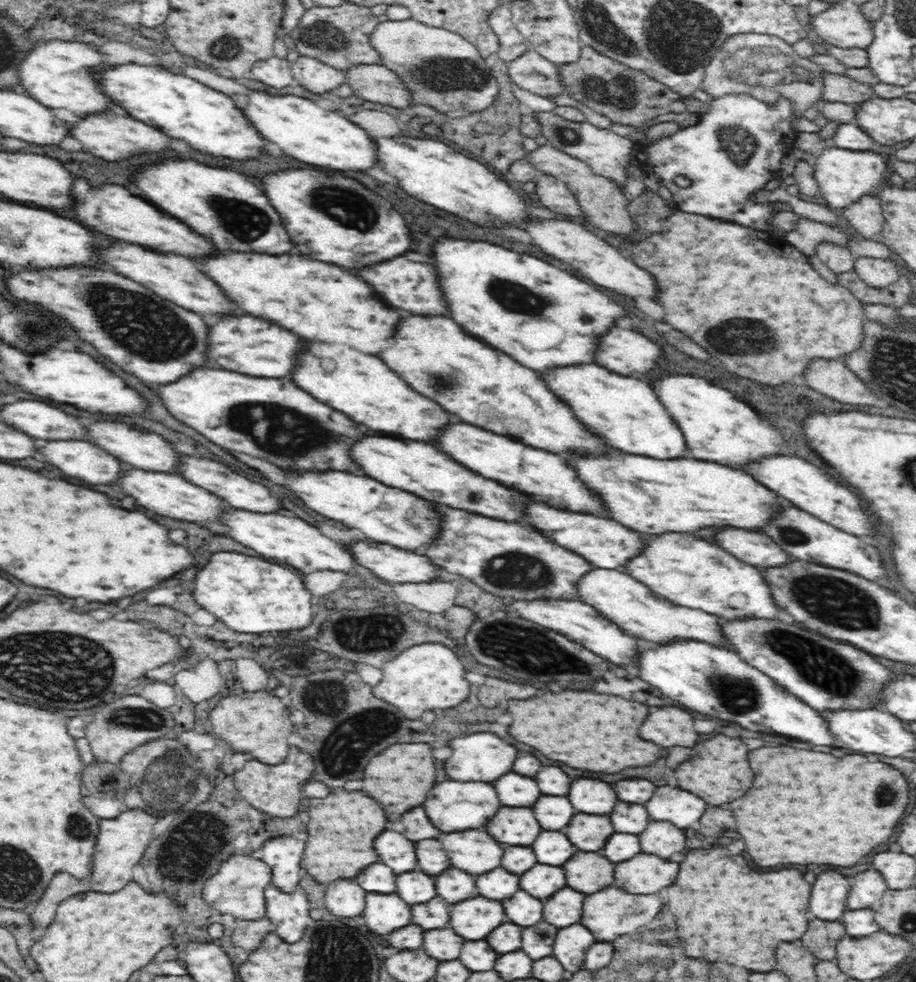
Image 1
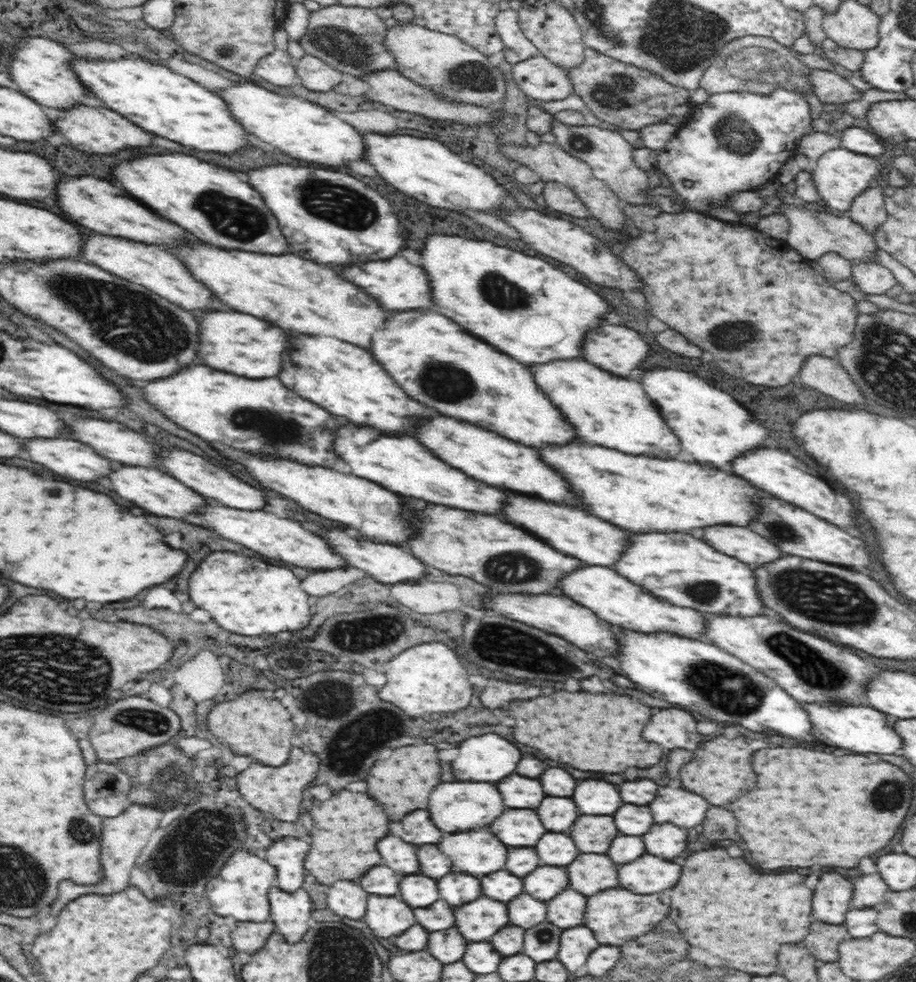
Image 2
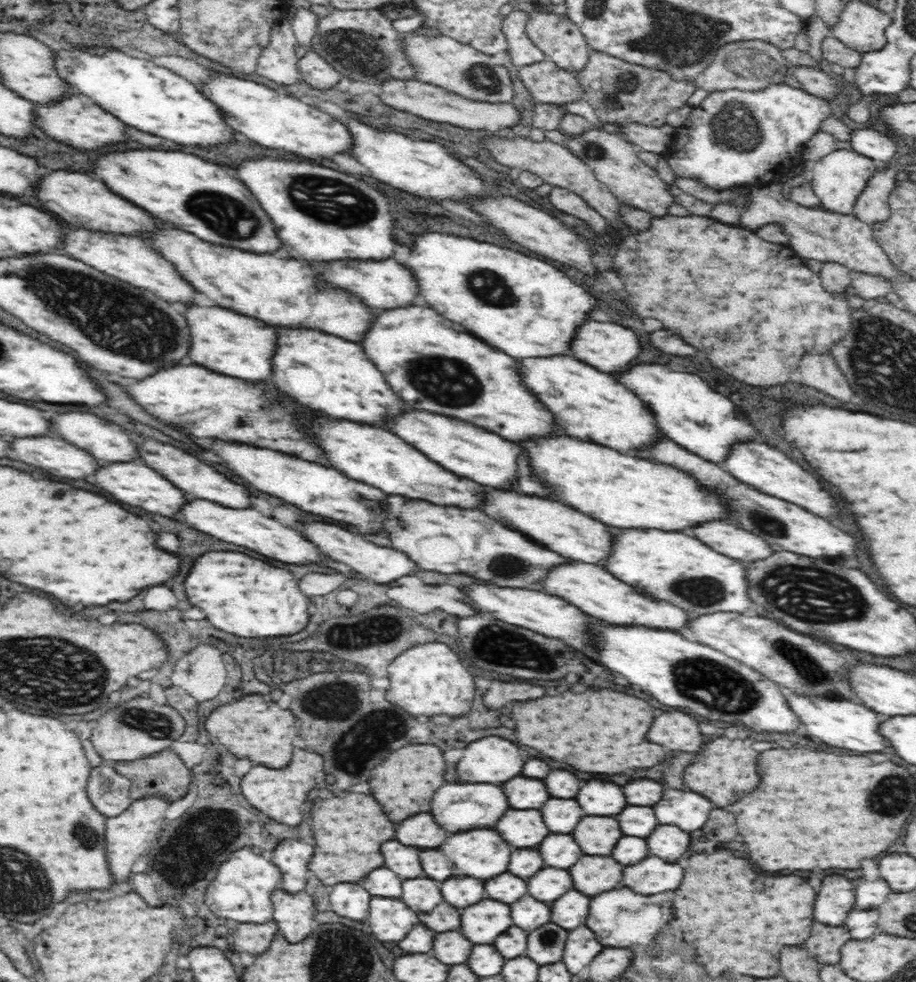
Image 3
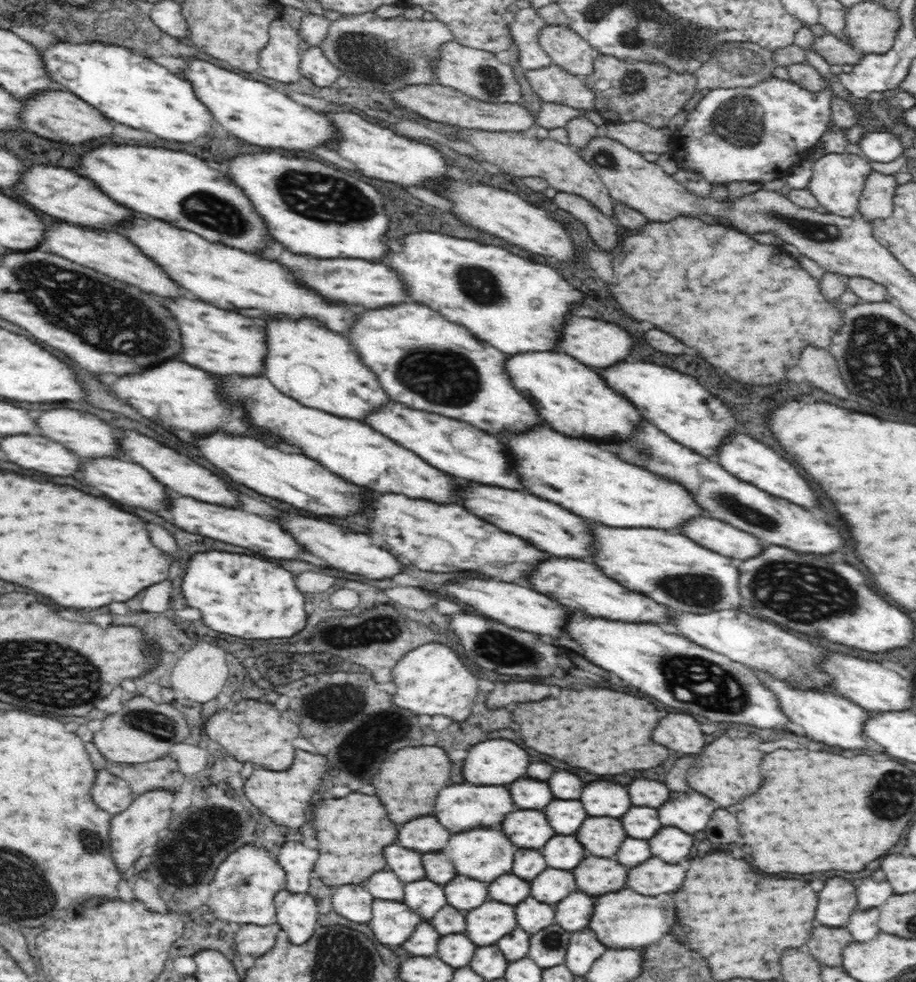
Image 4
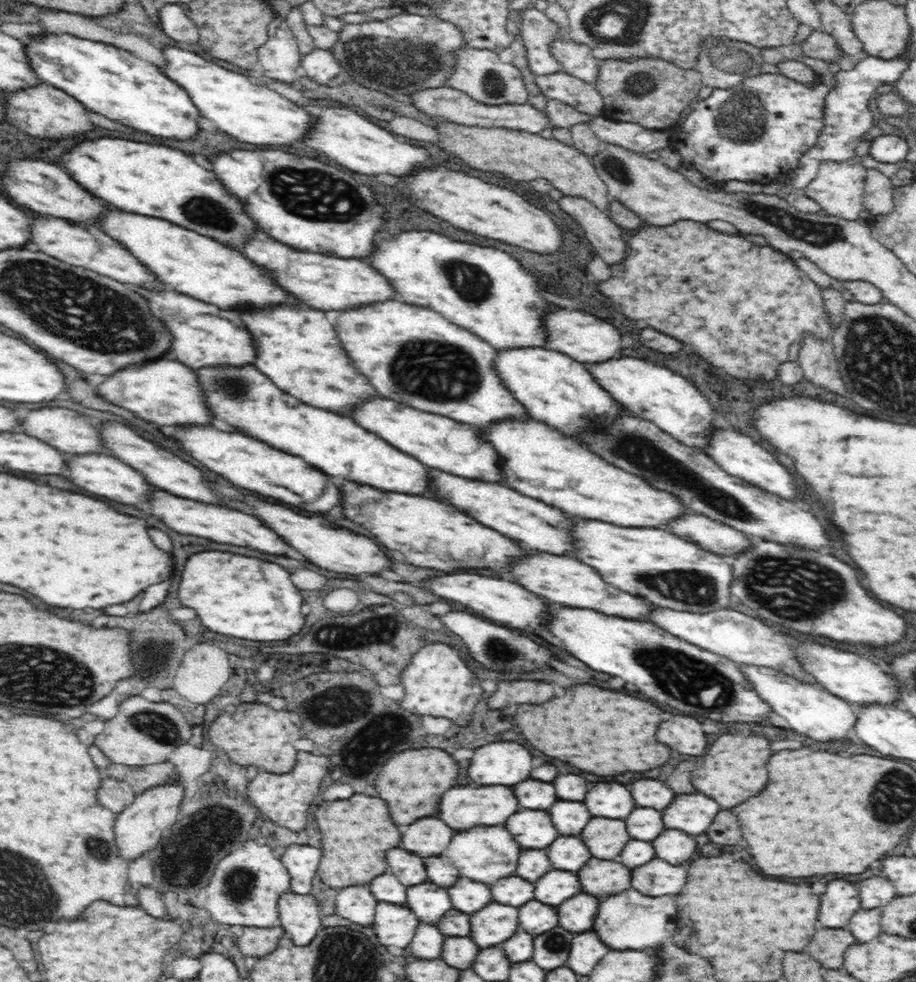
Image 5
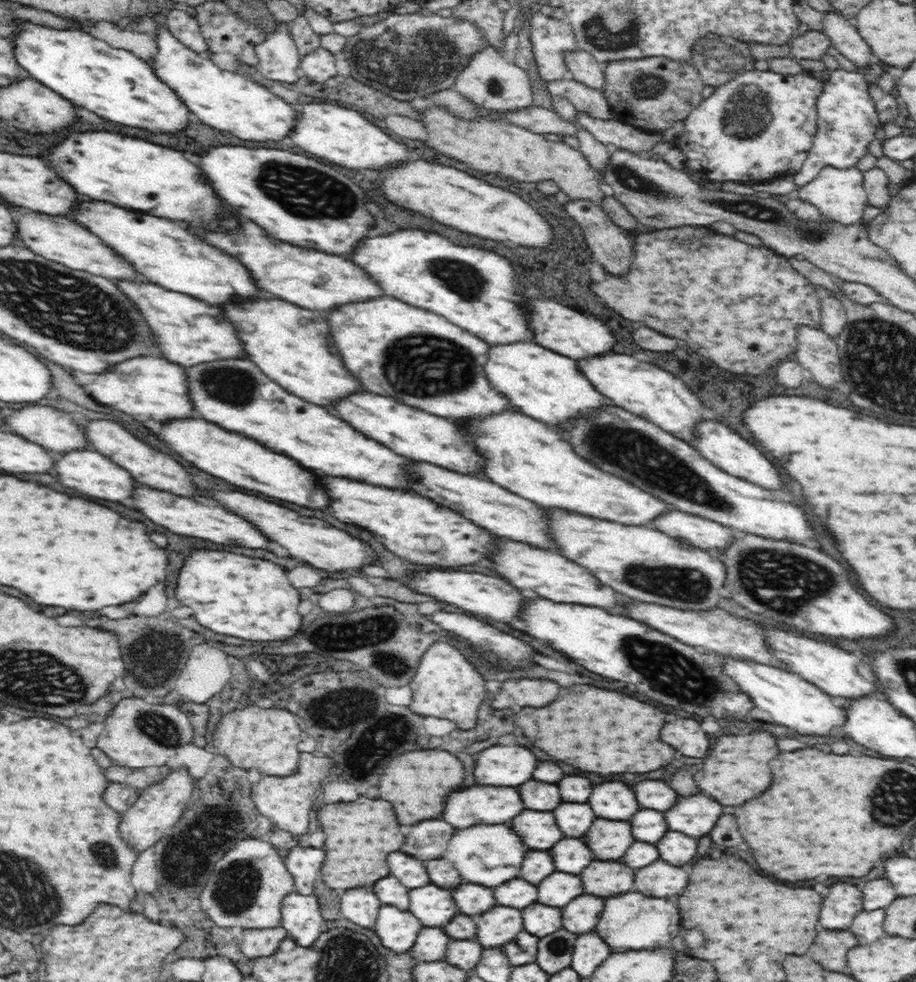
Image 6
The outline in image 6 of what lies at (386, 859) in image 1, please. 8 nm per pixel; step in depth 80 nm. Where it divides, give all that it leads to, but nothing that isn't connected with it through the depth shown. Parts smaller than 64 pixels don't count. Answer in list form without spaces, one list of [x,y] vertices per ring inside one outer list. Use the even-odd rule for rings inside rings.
[[[394,852],[388,858],[390,870],[407,889],[421,889],[422,886],[431,884],[431,880],[424,866],[424,862],[402,852]]]

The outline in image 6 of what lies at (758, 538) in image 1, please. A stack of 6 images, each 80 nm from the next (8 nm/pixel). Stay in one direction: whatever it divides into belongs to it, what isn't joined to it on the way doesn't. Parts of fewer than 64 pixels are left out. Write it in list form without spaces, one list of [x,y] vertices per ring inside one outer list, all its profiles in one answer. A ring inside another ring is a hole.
[[[678,510],[664,512],[652,520],[652,529],[698,548],[722,548],[730,541],[730,528]]]

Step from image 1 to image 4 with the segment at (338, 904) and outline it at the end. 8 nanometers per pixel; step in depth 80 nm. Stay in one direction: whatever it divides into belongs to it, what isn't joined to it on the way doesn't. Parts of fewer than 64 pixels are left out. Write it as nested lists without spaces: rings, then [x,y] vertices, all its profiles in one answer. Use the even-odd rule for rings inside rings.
[[[348,884],[336,887],[332,896],[332,914],[340,914],[350,922],[364,924],[372,920],[375,898],[361,884]]]

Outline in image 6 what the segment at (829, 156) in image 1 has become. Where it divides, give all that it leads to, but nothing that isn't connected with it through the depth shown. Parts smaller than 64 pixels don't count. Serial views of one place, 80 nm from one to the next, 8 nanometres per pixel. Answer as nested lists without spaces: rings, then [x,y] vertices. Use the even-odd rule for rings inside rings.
[[[824,166],[822,170],[806,184],[796,186],[793,194],[802,202],[807,202],[818,209],[826,221],[834,222],[843,228],[848,228],[859,221],[867,204],[867,192],[863,187],[863,173],[856,166],[838,170],[831,166]]]

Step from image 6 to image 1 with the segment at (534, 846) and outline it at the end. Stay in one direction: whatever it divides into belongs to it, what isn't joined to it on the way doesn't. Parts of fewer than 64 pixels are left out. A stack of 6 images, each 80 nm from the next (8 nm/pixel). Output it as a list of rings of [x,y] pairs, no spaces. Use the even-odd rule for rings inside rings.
[[[504,806],[500,814],[486,824],[486,830],[498,838],[498,842],[510,846],[530,846],[542,832],[534,812],[530,808],[508,808]]]

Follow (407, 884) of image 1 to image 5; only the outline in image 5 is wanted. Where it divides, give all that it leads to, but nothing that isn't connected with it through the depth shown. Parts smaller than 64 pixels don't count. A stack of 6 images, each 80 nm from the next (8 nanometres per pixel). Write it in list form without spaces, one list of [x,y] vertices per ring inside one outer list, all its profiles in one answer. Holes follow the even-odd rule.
[[[429,880],[416,886],[407,887],[407,908],[423,924],[438,925],[440,920],[452,910],[452,902],[447,889]]]

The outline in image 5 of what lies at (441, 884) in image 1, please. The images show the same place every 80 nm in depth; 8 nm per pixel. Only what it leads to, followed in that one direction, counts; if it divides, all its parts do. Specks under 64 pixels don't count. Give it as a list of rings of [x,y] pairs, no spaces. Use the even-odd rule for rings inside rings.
[[[459,878],[458,882],[454,886],[448,887],[447,890],[450,890],[448,894],[452,898],[452,906],[456,906],[464,914],[480,912],[484,906],[494,902],[490,888],[482,886],[480,883],[476,884],[472,880]]]

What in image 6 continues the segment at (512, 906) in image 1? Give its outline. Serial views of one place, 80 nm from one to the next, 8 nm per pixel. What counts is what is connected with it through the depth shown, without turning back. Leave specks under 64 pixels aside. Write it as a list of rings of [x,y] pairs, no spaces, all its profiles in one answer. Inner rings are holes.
[[[530,904],[528,908],[521,911],[524,914],[524,930],[539,939],[563,928],[561,908],[545,904]]]

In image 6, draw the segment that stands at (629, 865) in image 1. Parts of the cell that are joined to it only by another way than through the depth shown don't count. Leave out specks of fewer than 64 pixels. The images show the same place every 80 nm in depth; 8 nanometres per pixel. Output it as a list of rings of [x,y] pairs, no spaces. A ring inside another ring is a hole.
[[[664,860],[646,866],[636,872],[636,890],[646,896],[664,898],[664,896],[680,896],[688,884],[688,874],[682,868],[670,866]]]

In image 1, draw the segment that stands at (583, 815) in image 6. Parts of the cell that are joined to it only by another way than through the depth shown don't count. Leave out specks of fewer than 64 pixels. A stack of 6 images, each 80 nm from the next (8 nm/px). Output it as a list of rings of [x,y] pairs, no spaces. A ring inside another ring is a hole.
[[[542,796],[534,804],[534,812],[538,822],[544,830],[562,830],[570,824],[574,816],[574,806],[568,798],[556,798],[556,796]]]

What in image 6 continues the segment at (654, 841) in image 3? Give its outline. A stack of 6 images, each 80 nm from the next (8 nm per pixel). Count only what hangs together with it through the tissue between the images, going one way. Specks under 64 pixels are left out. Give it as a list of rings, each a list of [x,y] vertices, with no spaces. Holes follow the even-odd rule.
[[[668,832],[656,848],[660,850],[660,858],[670,862],[672,866],[684,866],[694,860],[698,852],[698,842],[690,836],[684,836],[680,832]]]

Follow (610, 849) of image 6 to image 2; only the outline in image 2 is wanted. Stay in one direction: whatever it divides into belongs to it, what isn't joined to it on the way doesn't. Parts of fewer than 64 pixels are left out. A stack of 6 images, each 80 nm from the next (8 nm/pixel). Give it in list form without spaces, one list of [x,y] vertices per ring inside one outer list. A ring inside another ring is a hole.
[[[580,816],[574,824],[574,830],[570,830],[570,836],[574,838],[576,846],[580,848],[580,852],[586,854],[606,854],[612,844],[612,838],[618,834],[620,832],[612,816]]]

